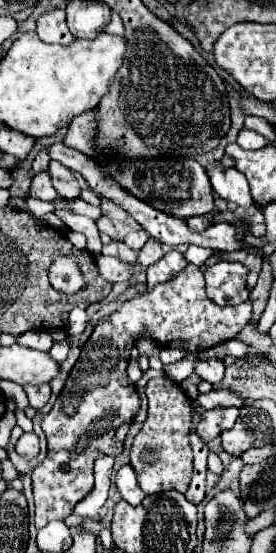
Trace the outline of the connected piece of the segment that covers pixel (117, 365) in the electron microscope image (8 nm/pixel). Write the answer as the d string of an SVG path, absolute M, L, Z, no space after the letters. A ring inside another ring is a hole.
M188 265L174 279L158 283L152 293L134 297L116 313L104 317L86 341L52 411L42 419L42 429L48 437L48 455L32 469L36 527L40 529L52 519L66 519L72 515L76 503L86 499L94 487L94 461L98 455L118 457L122 453L124 443L116 439L116 431L120 425L132 421L140 407L134 383L126 375L130 351L138 335L146 335L162 347L198 353L234 339L248 325L250 315L250 301L236 307L212 305L204 291L202 271ZM144 329L148 329L148 333Z

